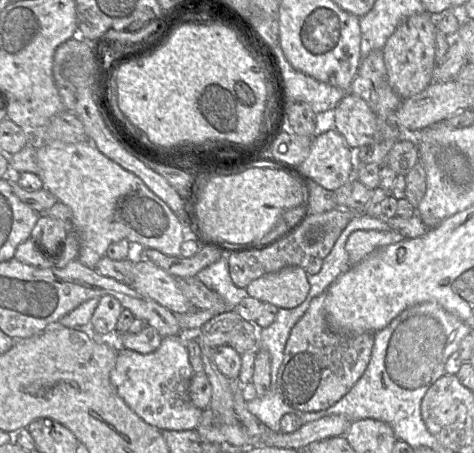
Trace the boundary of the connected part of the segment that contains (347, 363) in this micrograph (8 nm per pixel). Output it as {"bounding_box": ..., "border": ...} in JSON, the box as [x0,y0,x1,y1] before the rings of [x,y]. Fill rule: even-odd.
{"bounding_box":[276,291,374,412],"border":[[[326,291],[314,297],[304,315],[292,328],[277,375],[276,392],[286,404],[303,412],[327,409],[347,394],[366,370],[374,345],[374,333],[350,335],[332,329],[324,307],[325,297]]]}

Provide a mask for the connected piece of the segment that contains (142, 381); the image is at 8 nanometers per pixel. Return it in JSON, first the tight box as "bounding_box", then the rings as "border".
{"bounding_box":[110,335,202,430],"border":[[[184,335],[163,337],[160,346],[151,353],[141,354],[129,349],[120,349],[110,380],[118,395],[146,423],[163,430],[194,430],[201,418],[202,411],[190,399],[189,386],[195,372],[189,361]]]}

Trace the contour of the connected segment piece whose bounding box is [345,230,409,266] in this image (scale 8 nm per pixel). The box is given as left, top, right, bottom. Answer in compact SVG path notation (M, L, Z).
M358 230L353 232L345 245L350 266L359 263L378 248L401 242L403 239L409 238L404 238L393 230Z

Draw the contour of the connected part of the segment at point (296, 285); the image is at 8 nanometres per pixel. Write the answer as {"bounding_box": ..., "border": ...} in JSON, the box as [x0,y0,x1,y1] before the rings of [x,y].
{"bounding_box":[246,266,310,309],"border":[[[288,266],[253,280],[246,290],[248,295],[278,308],[292,309],[307,297],[310,284],[305,269]]]}

